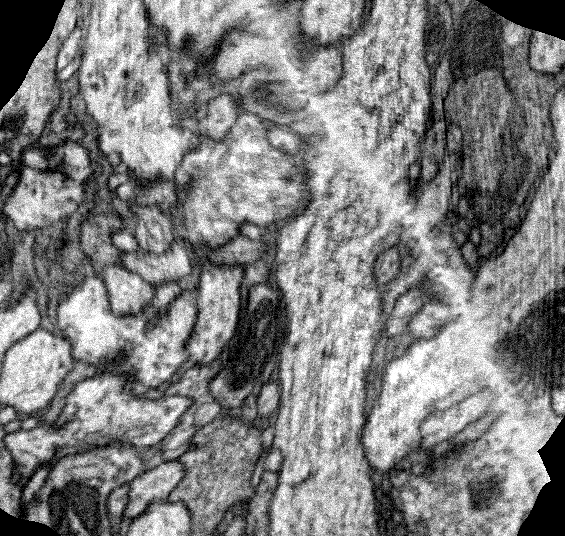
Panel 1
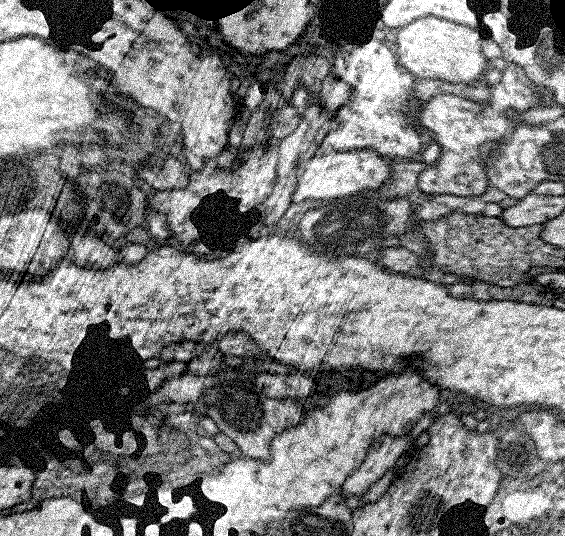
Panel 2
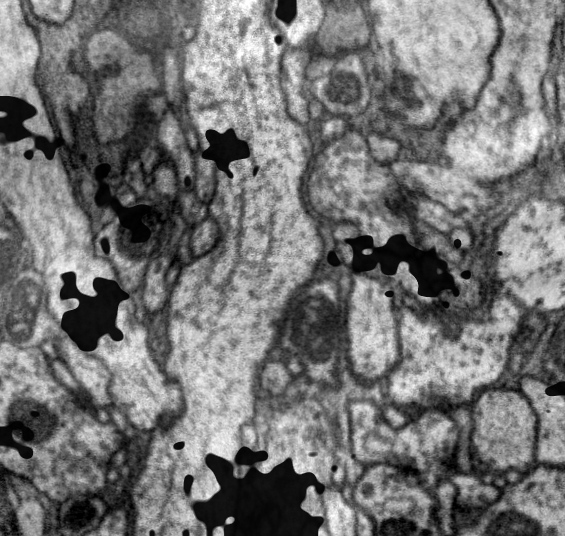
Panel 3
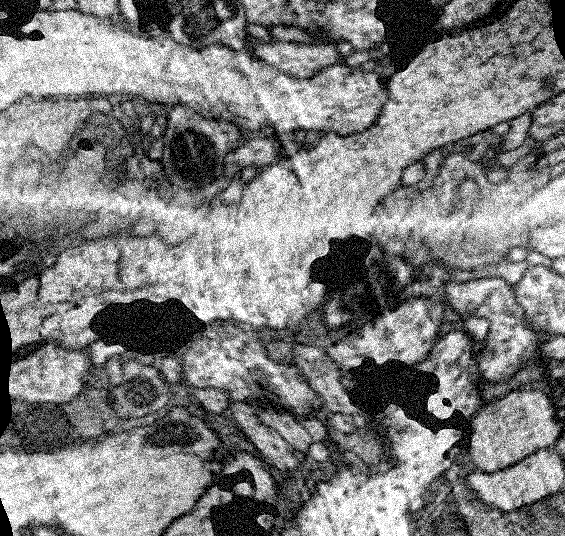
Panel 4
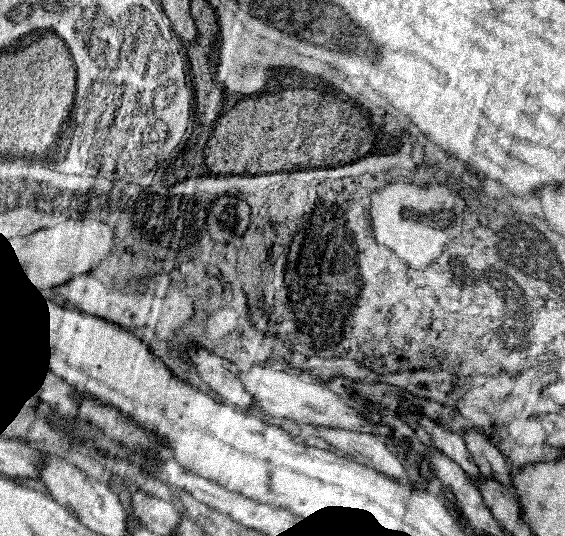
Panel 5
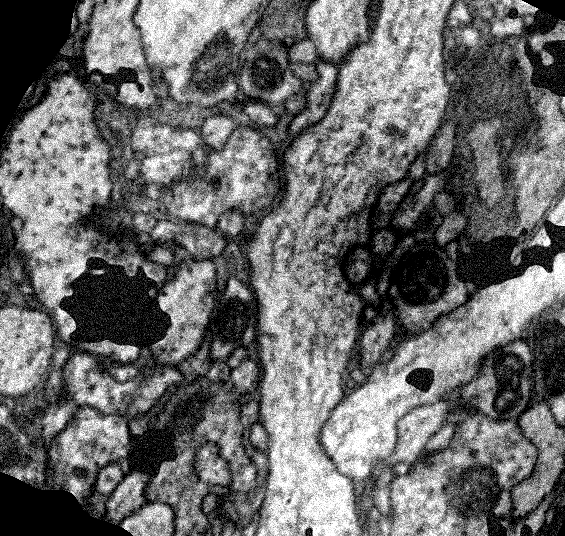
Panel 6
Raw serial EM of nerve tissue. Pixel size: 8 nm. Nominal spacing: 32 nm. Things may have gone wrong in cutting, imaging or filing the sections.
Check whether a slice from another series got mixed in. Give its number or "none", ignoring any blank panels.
5

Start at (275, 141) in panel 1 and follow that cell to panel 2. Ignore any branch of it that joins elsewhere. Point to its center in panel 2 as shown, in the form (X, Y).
(159, 230)

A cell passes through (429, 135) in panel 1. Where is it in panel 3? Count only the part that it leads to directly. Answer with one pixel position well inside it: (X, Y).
(170, 136)

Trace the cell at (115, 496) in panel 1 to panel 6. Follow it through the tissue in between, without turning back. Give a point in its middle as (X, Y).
(111, 476)

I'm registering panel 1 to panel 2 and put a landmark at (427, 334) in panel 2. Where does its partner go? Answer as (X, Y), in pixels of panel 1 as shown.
(322, 443)

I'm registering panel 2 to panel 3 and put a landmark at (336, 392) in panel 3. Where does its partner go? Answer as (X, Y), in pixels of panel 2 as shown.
(411, 205)

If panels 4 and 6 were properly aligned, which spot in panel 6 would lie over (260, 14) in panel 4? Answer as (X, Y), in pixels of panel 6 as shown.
(479, 426)

